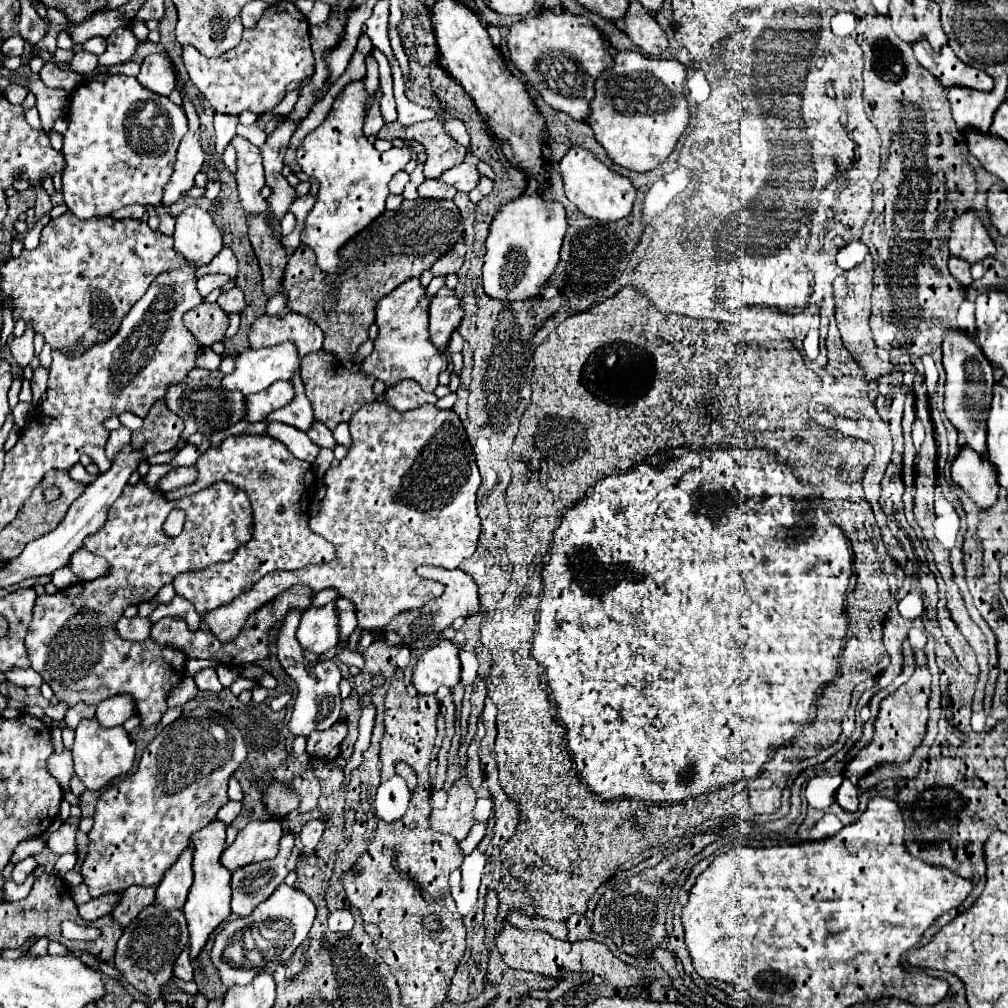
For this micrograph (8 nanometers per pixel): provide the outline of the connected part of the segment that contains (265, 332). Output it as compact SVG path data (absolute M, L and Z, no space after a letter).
M295 312L281 318L264 314L251 326L251 334L249 334L251 348L275 346L285 340L295 342L299 354L307 356L309 352L321 350L323 330L310 318Z

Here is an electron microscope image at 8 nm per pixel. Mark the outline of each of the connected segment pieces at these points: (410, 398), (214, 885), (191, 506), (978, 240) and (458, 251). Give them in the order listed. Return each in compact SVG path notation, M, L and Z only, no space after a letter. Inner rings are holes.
M399 382L397 386L387 388L385 400L393 408L405 412L405 410L419 408L423 404L435 404L437 402L437 396L421 390L421 386L417 386L417 382Z
M213 820L209 826L199 830L197 834L193 834L191 846L195 848L195 856L193 856L195 880L189 890L183 912L185 912L187 928L189 928L191 960L197 960L203 946L207 944L209 934L231 914L231 906L229 906L229 902L231 902L231 872L225 870L219 862L219 856L225 850L225 824L221 824L219 820Z
M143 480L131 486L127 484L117 502L109 508L109 516L105 526L85 538L85 548L97 556L109 560L111 568L105 578L93 582L77 582L57 594L43 594L35 600L33 620L29 622L29 630L25 636L25 650L31 660L31 668L43 676L43 680L53 688L57 700L75 706L77 702L99 704L117 694L131 694L137 704L137 714L141 716L141 726L149 728L159 724L161 716L167 712L167 694L173 686L177 686L185 676L185 654L179 650L159 646L157 642L125 642L115 630L117 618L123 616L123 610L129 604L149 602L165 584L171 584L173 578L181 572L199 572L211 564L227 562L233 558L235 550L251 540L253 534L253 508L247 494L233 484L217 482L193 496L179 498L177 502L165 502L161 490L149 490ZM173 508L181 508L185 512L183 532L175 538L169 538L161 532L161 526L167 514Z
M965 212L953 222L949 252L955 258L961 258L969 264L981 262L989 256L995 256L993 240L987 234L987 228L979 222L975 212Z
M459 240L459 242L457 242L445 256L441 256L441 258L433 264L433 268L431 268L433 276L447 276L447 274L455 274L455 272L459 272L459 268L463 266L465 252L467 252L465 242Z

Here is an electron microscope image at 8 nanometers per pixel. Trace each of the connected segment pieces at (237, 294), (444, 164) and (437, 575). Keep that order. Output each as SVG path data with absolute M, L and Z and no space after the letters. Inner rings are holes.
M235 286L227 292L221 292L217 304L227 312L227 314L241 314L245 310L245 298L243 298L243 292Z
M441 118L415 122L411 126L403 126L399 122L383 124L383 128L377 132L377 138L419 142L427 152L427 162L423 166L425 178L439 178L445 170L461 164L467 156L467 148L445 134Z
M422 565L416 572L423 578L437 580L445 586L445 592L435 598L433 602L427 602L421 610L409 610L405 614L399 614L393 618L385 630L381 632L381 640L385 640L387 646L407 646L407 648L433 648L439 642L439 636L445 628L449 628L457 618L469 618L481 610L479 596L477 596L477 584L473 578L463 570L445 570L445 568Z

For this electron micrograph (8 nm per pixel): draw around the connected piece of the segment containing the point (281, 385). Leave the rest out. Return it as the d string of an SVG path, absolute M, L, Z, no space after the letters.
M273 382L273 386L269 386L269 390L261 390L257 394L249 394L247 402L249 402L249 414L245 416L245 420L249 422L261 422L265 420L267 414L271 414L277 408L287 406L295 396L295 388L291 382Z

